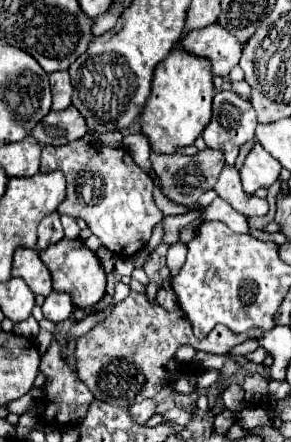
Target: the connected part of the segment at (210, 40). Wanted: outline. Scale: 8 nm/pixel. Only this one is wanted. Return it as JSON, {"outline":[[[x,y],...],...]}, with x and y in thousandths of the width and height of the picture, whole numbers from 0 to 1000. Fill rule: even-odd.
{"outline":[[[753,52],[649,70],[629,84],[629,111],[663,124],[725,133],[732,170],[759,174],[787,170],[787,161],[821,143],[835,120],[835,102],[814,93],[814,84],[766,66]]]}

